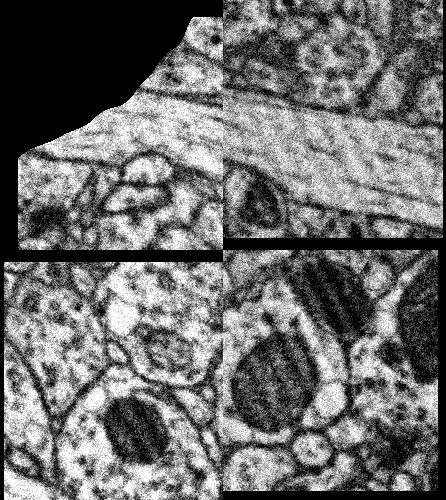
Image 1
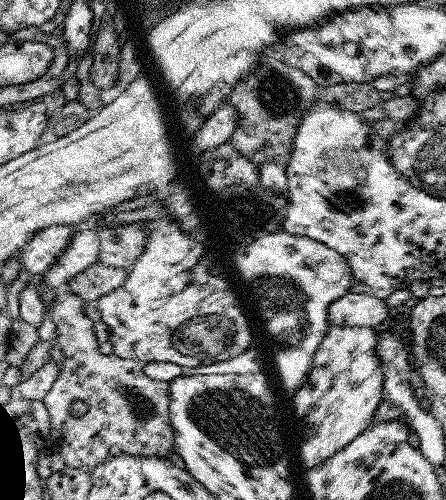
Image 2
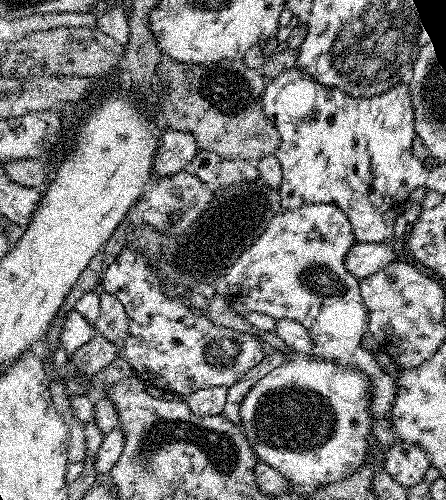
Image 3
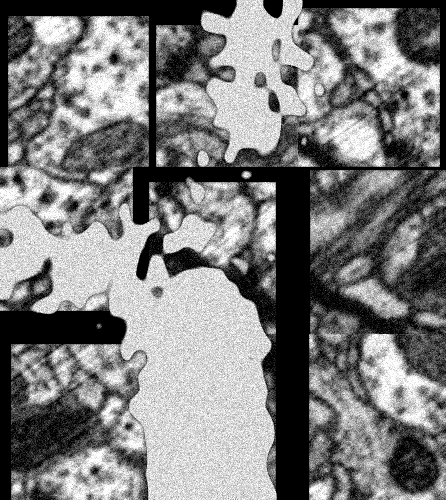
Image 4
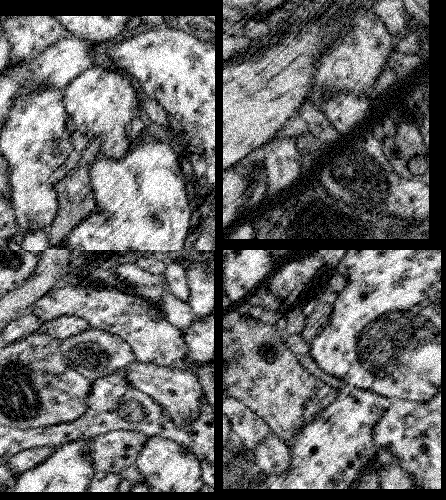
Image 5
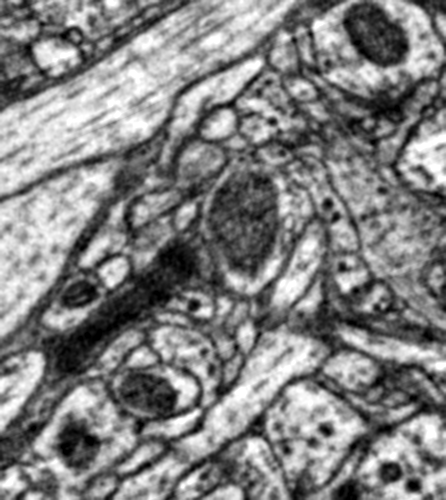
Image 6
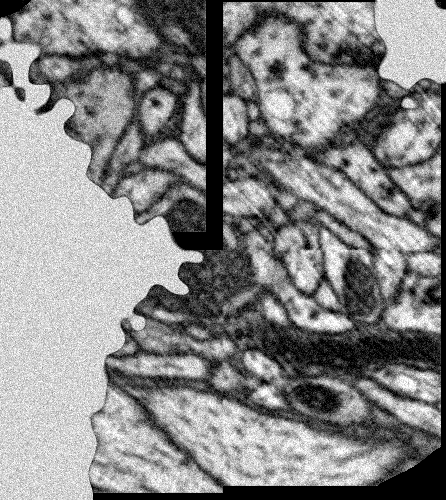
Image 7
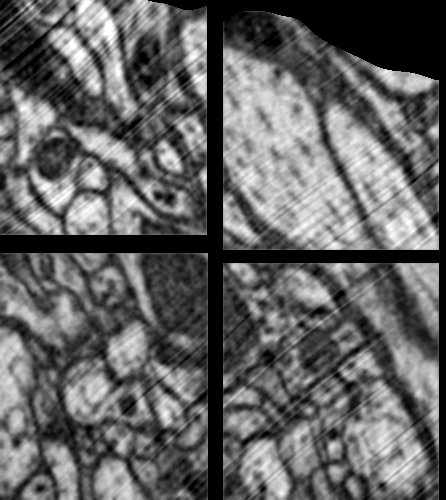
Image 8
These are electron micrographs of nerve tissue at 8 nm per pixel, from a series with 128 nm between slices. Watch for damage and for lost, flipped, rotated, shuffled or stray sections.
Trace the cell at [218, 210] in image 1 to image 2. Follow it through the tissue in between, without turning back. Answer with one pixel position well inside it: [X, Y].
[120, 243]

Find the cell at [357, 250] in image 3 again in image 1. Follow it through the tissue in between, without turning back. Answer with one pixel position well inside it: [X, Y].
[310, 450]

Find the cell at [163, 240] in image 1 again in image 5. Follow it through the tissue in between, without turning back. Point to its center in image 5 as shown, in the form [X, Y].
[9, 264]

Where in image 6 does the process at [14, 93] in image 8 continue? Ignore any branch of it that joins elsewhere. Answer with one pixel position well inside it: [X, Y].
[169, 429]

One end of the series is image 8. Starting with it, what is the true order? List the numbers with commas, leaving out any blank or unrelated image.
8, 7, 6, 5, 4, 3, 2, 1

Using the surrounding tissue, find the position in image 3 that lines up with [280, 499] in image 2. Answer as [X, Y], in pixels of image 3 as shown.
[359, 461]

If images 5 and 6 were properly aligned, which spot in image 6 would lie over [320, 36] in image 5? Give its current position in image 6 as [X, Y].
[181, 44]

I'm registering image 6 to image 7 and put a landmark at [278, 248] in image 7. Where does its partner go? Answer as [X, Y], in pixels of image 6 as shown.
[217, 336]

